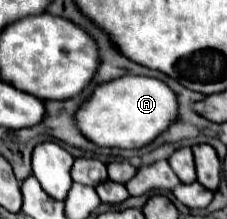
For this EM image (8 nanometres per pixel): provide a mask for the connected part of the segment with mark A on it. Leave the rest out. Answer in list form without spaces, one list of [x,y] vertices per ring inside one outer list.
[[[124,75],[108,83],[100,83],[92,95],[74,113],[78,131],[98,147],[140,149],[154,141],[178,117],[178,103],[172,89],[154,79],[140,75]]]

